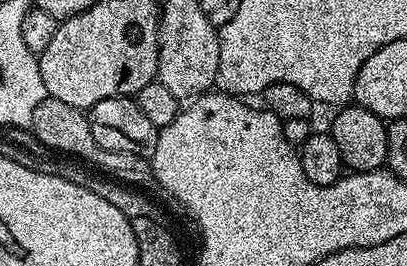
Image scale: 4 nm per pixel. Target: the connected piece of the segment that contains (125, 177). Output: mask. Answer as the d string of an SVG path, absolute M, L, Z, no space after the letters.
M50 97L41 101L41 105L37 105L37 109L33 109L33 121L29 131L30 134L35 134L36 141L43 146L40 148L51 153L58 153L63 157L74 157L76 160L98 169L104 176L127 184L128 187L139 189L144 186L142 183L150 184L152 182L151 160L148 156L101 149L101 145L97 145L97 141L93 141L90 118L80 108L65 105L65 101L57 101Z

